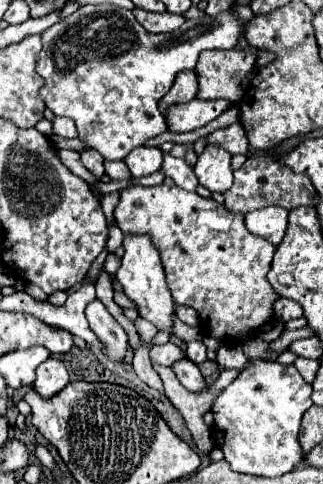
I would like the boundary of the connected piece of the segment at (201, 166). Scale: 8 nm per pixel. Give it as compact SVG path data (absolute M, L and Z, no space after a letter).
M206 145L204 153L198 157L194 173L208 191L226 193L232 187L232 167L230 153L216 145Z

